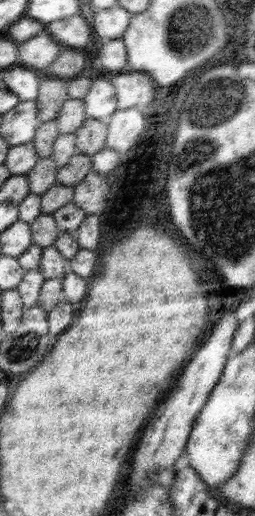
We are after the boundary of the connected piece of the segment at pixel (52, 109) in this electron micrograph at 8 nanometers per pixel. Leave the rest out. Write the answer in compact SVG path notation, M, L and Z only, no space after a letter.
M41 73L36 99L39 120L42 122L56 120L64 101L68 98L68 91L62 79L49 77Z

